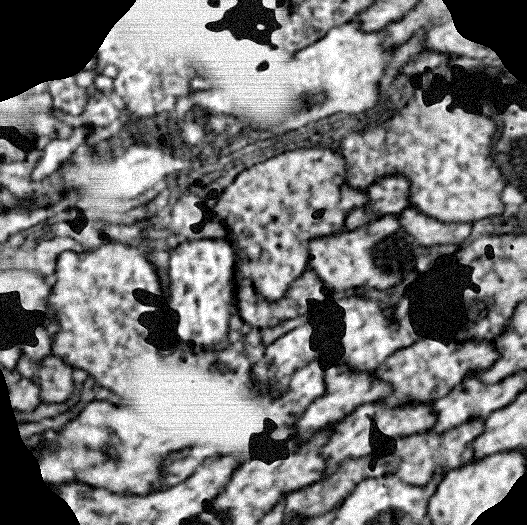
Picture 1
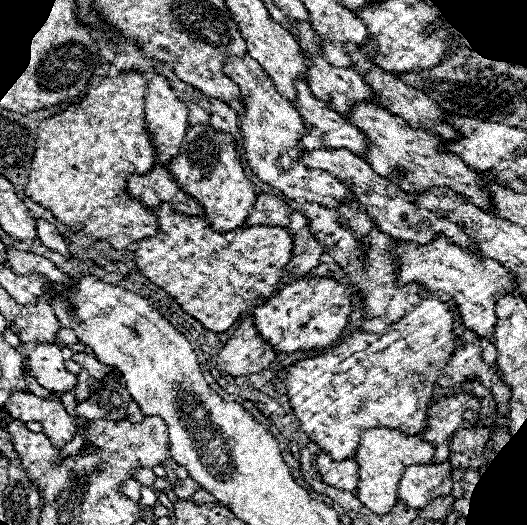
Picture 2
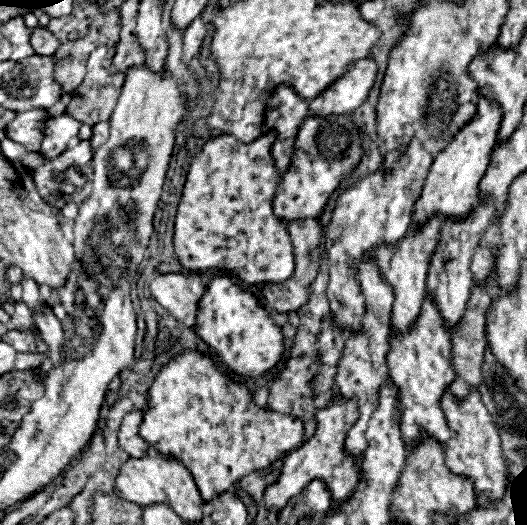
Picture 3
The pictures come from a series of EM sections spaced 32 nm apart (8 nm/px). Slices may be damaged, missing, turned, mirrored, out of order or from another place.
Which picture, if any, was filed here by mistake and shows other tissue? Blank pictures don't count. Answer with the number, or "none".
none

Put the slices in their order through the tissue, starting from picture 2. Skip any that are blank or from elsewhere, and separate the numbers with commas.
2, 3, 1

